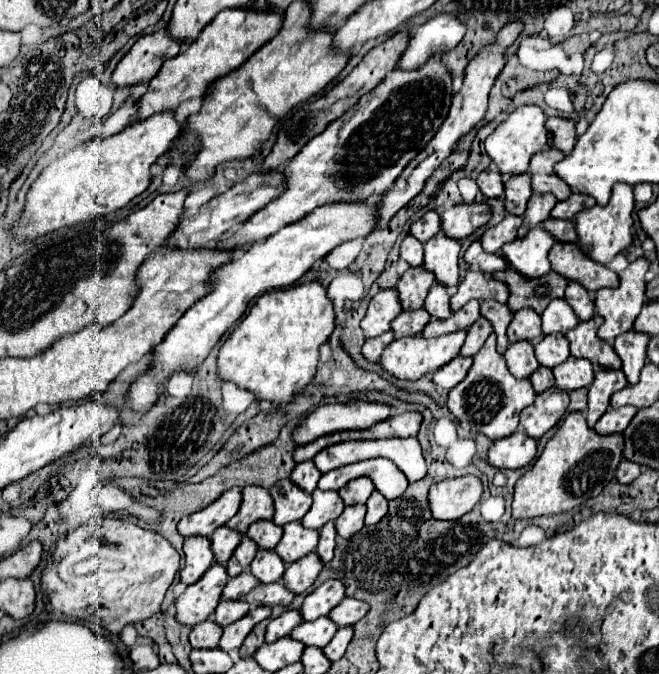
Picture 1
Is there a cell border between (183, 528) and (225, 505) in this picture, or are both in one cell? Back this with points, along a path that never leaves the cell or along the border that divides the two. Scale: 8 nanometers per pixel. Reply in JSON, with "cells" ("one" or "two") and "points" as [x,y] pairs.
{"cells":"one","points":[[206,520]]}

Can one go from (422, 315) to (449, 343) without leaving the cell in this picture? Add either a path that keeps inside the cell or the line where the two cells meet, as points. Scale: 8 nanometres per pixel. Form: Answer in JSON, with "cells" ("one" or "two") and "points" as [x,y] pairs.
{"cells":"two","points":[[395,339],[404,339],[404,336],[410,337],[422,333]]}

